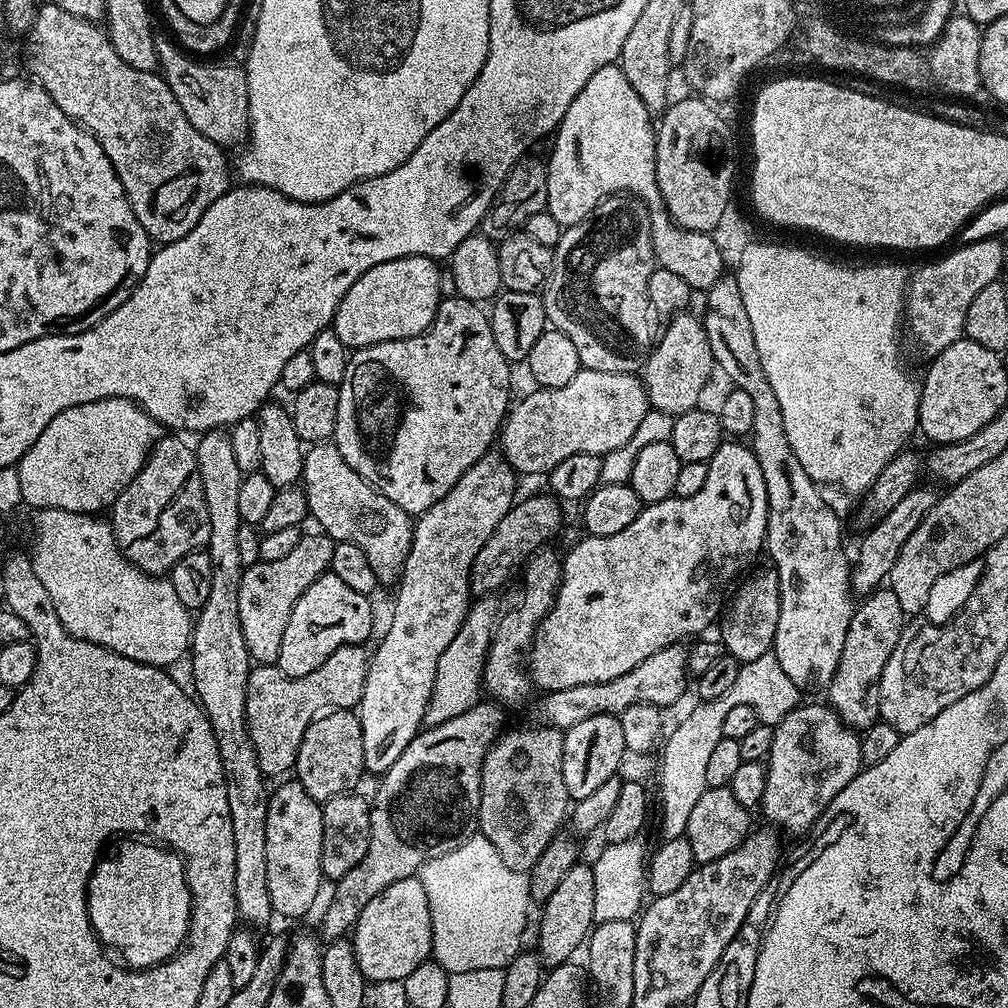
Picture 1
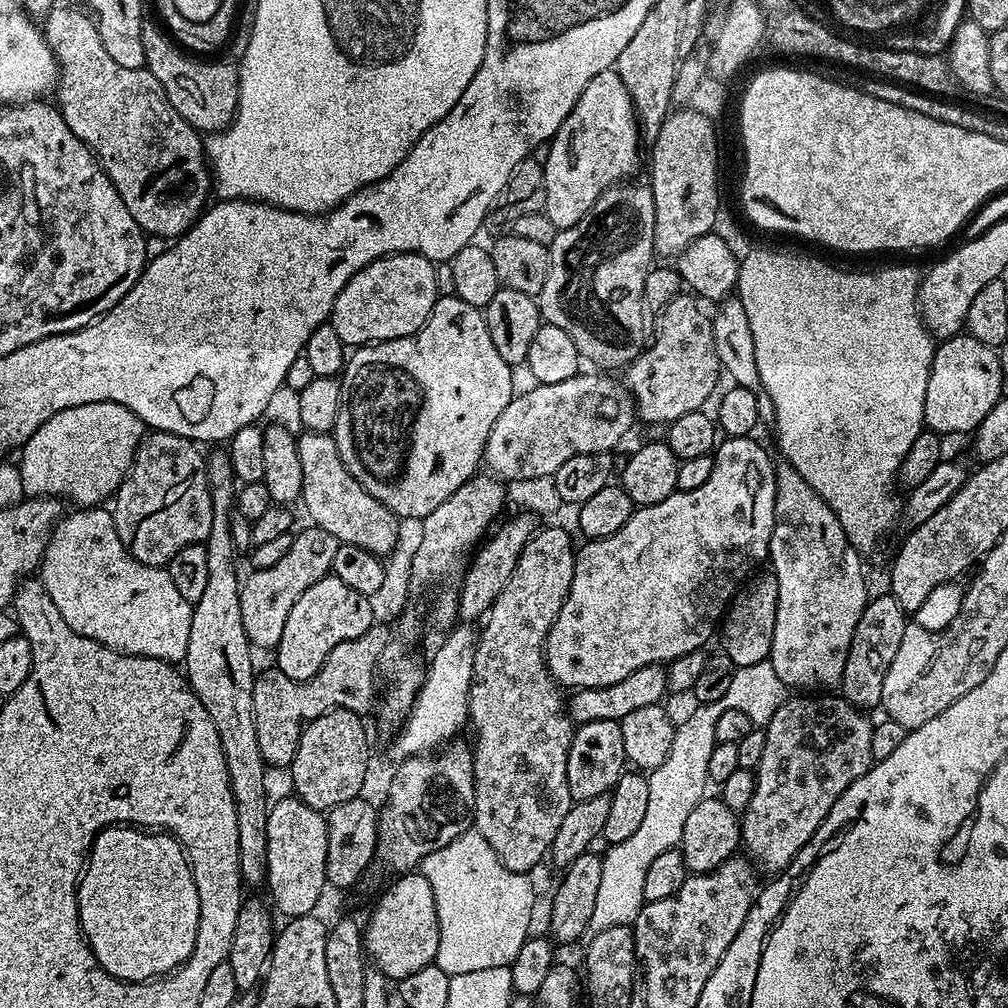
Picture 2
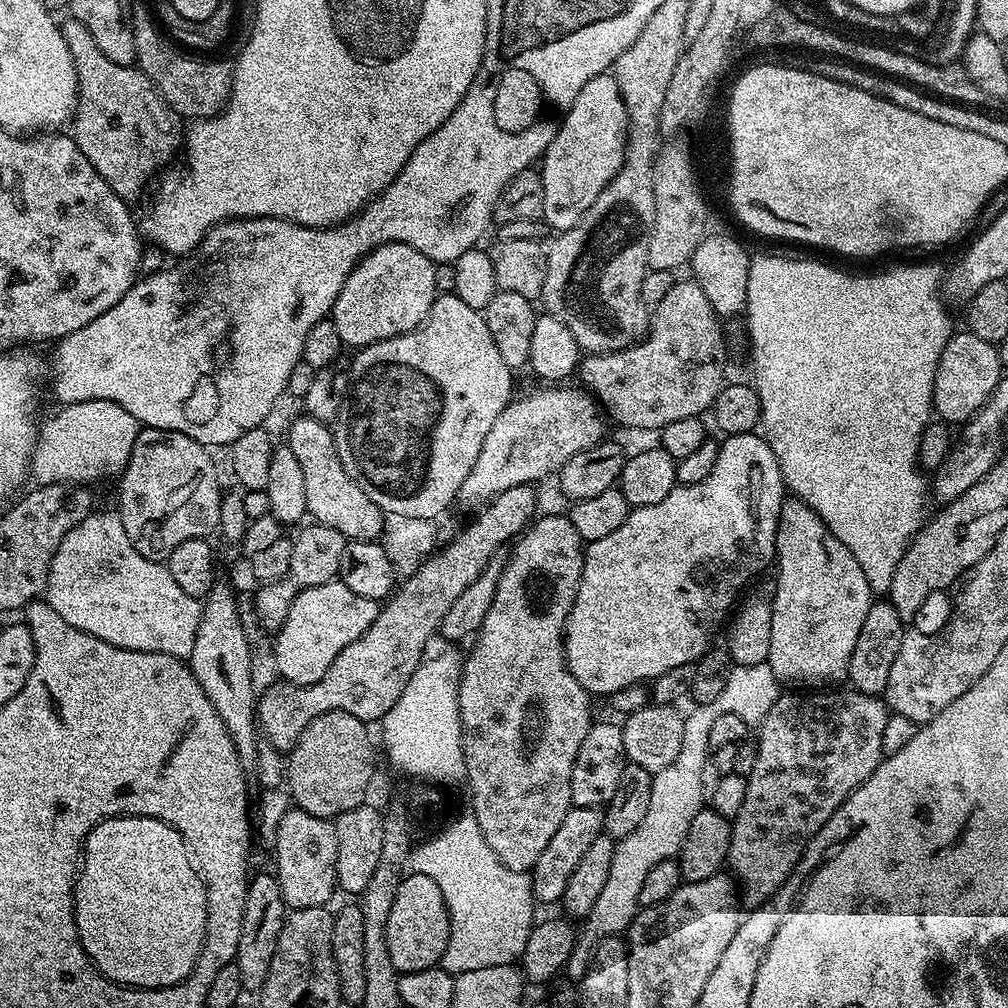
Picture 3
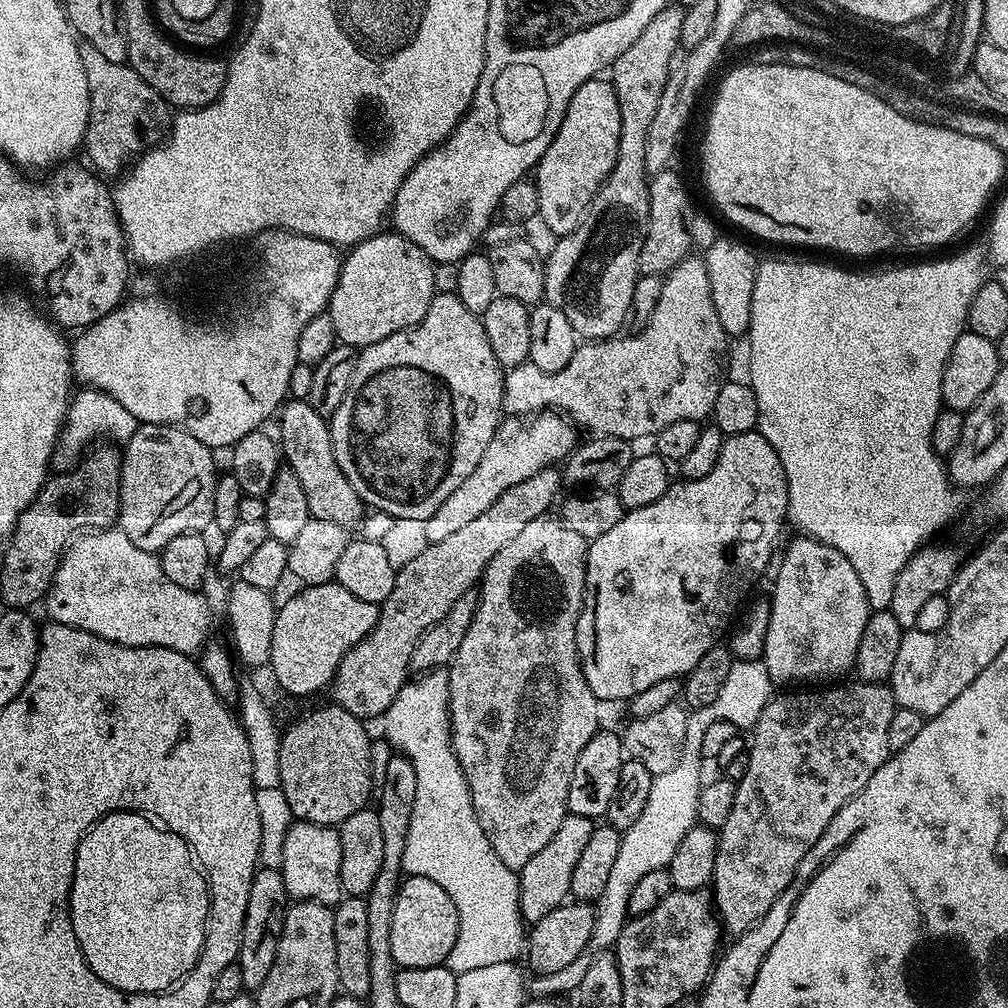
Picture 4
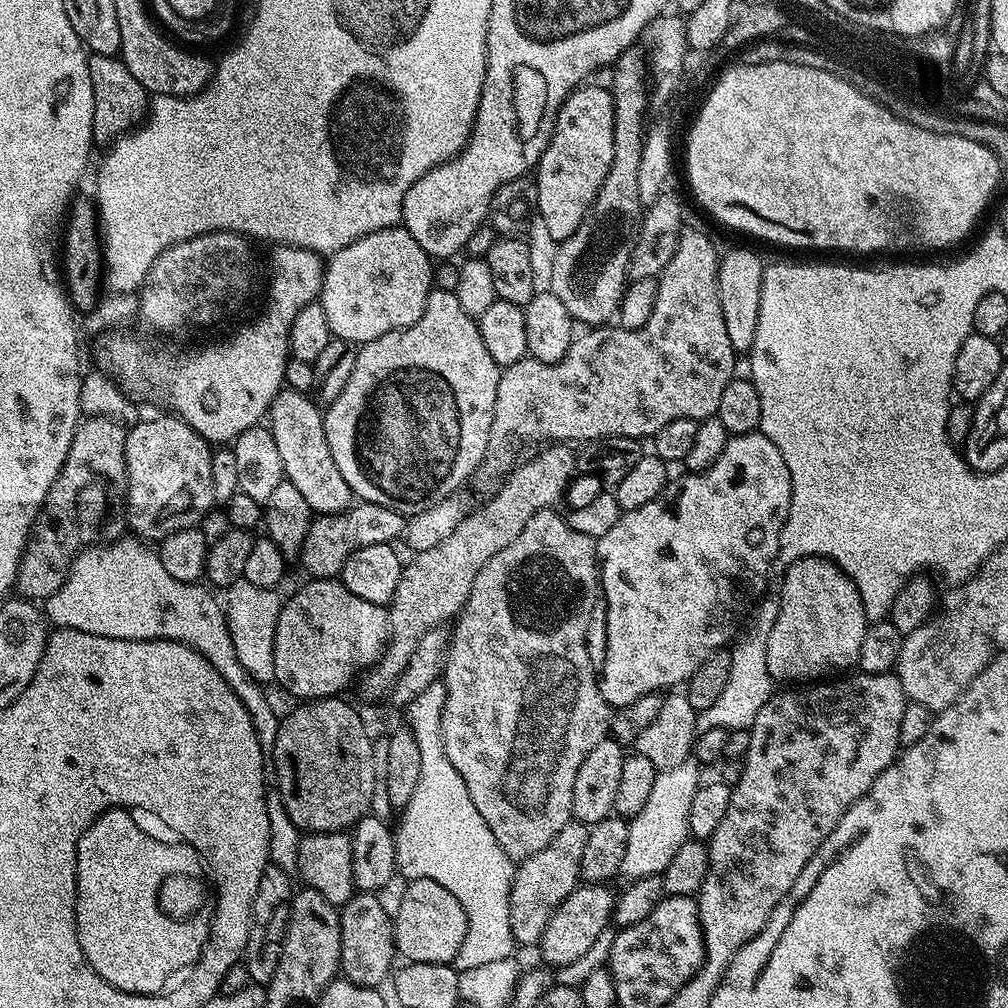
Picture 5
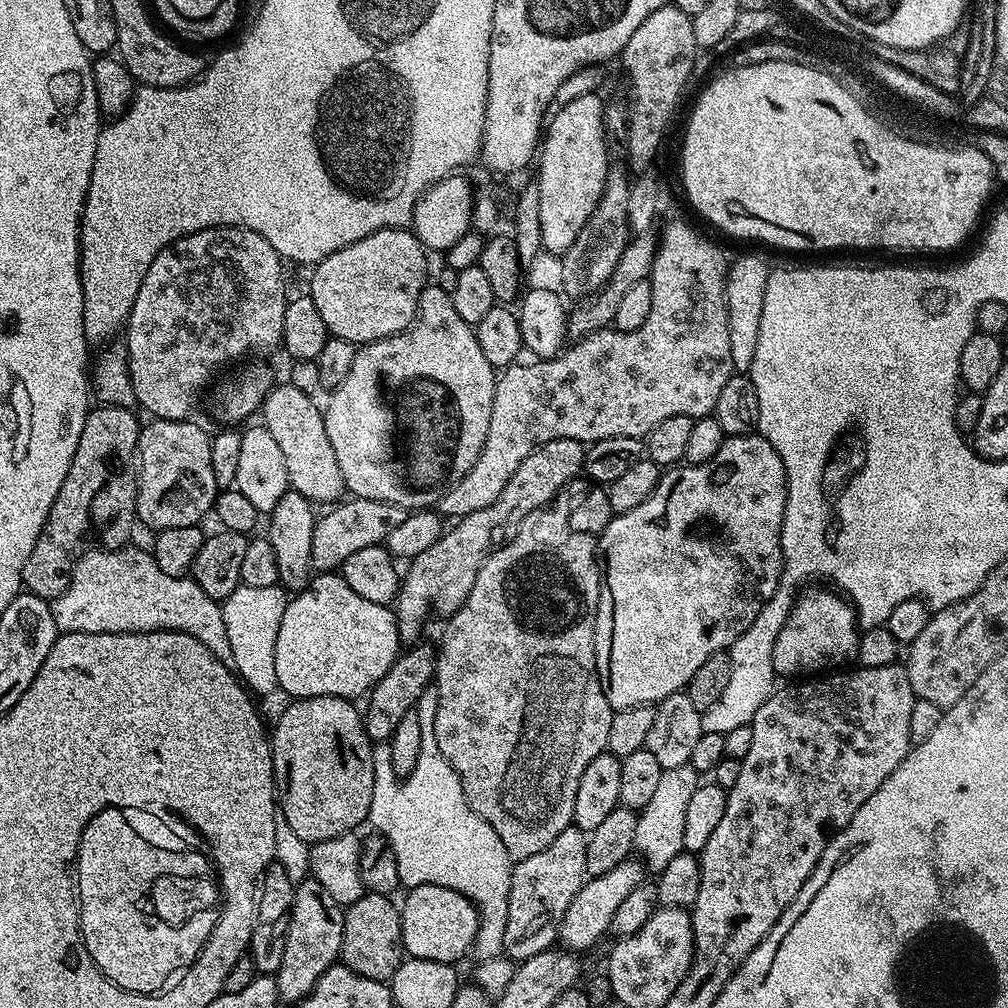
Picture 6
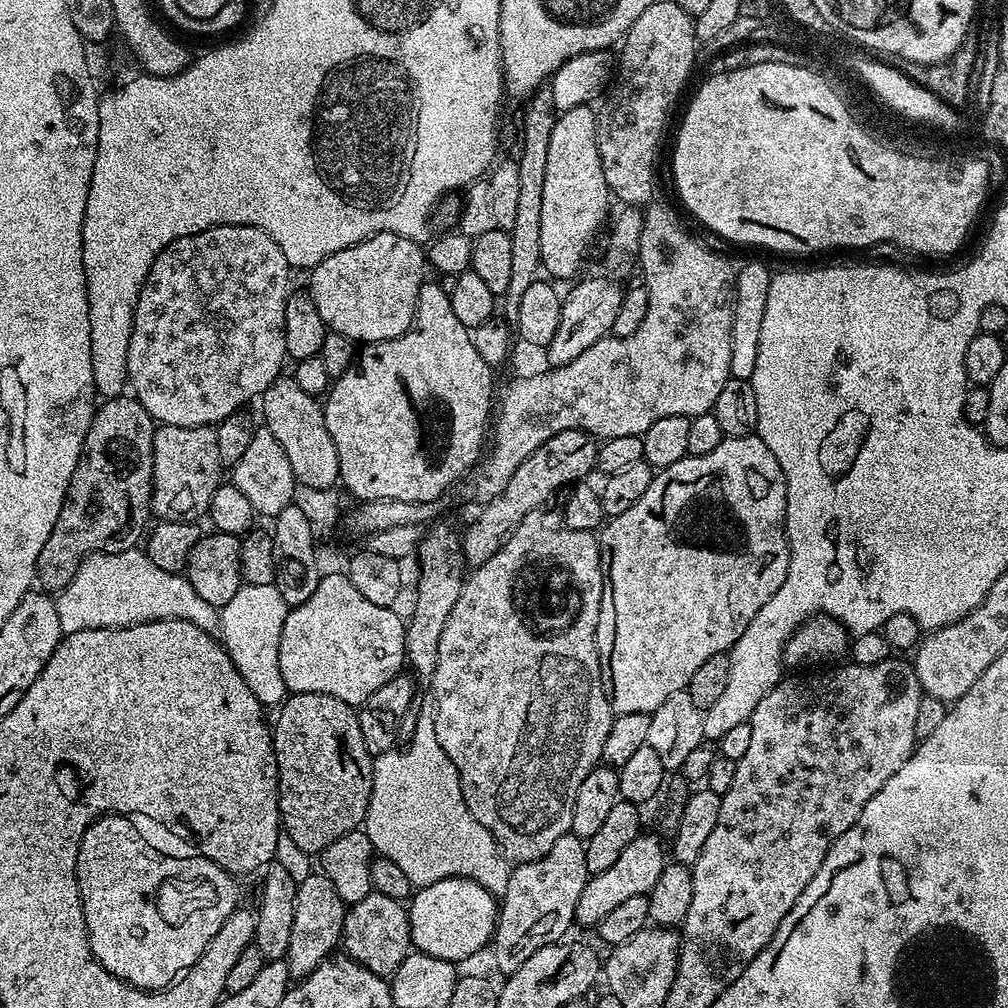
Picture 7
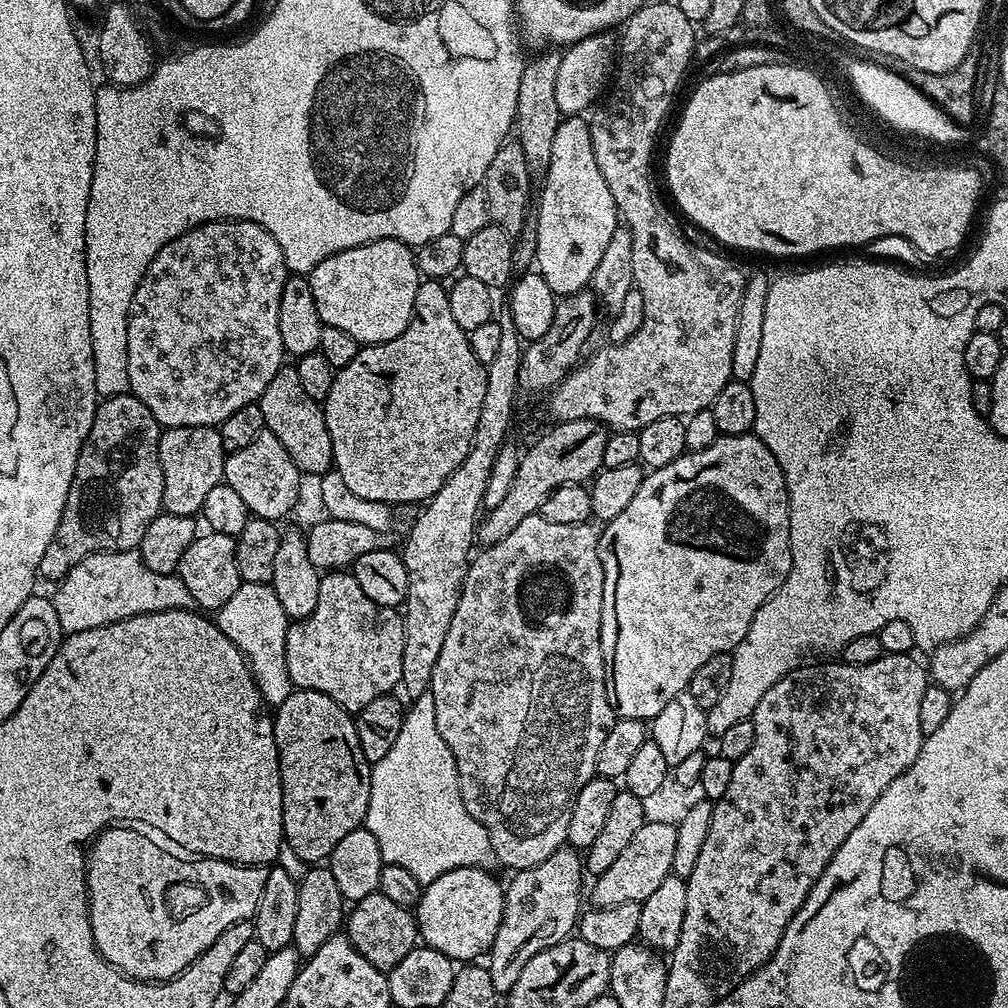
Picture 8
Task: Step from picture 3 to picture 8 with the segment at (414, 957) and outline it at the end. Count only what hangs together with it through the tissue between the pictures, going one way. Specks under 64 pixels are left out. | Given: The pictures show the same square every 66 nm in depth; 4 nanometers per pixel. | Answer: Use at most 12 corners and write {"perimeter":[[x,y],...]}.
{"perimeter":[[484,866],[423,885],[419,939],[454,962],[491,953],[505,885]]}

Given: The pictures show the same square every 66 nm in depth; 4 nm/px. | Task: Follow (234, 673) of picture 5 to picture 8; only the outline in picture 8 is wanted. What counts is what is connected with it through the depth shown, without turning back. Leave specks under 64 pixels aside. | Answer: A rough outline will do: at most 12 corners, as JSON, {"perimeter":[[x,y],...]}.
{"perimeter":[[136,550],[90,554],[50,599],[64,634],[193,607]]}

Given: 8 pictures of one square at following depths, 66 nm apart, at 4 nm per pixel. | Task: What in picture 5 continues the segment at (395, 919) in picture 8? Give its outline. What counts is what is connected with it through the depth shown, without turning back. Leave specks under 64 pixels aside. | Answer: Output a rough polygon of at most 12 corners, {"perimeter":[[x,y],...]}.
{"perimeter":[[375,892],[339,909],[340,972],[379,989],[397,959],[394,920]]}

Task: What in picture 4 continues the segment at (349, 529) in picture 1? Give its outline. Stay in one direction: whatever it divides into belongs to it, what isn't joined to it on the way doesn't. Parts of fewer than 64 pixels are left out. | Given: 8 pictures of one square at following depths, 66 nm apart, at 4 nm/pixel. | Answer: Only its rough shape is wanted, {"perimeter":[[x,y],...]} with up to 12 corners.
{"perimeter":[[307,400],[278,413],[278,443],[309,517],[351,529],[366,505]]}

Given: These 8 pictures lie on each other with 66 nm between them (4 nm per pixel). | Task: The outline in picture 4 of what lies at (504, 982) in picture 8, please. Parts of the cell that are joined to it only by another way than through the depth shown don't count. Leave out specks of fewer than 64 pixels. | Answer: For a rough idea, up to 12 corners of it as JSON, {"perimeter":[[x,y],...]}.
{"perimeter":[[562,818],[554,838],[519,869],[520,916],[537,924],[570,896],[594,827]]}

